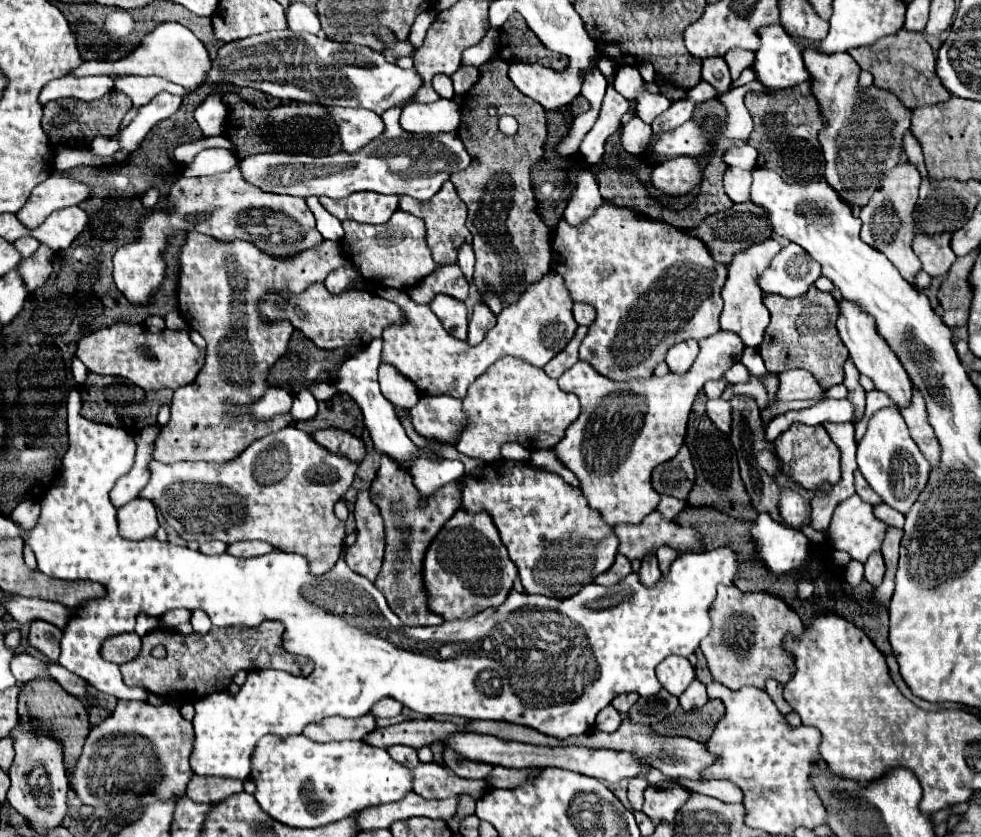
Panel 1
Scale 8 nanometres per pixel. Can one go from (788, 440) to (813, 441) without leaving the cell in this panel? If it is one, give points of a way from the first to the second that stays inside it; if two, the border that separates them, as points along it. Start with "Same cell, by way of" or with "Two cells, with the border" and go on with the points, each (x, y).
Same cell, by way of (788, 439)

